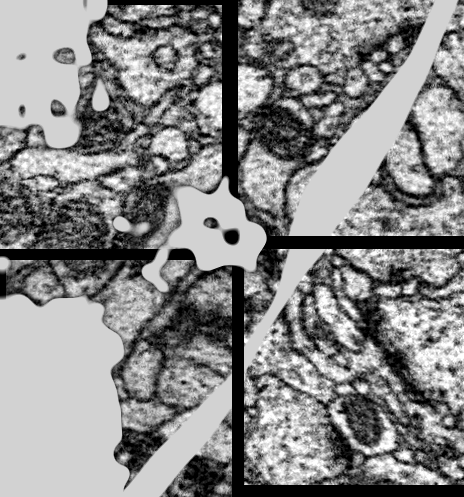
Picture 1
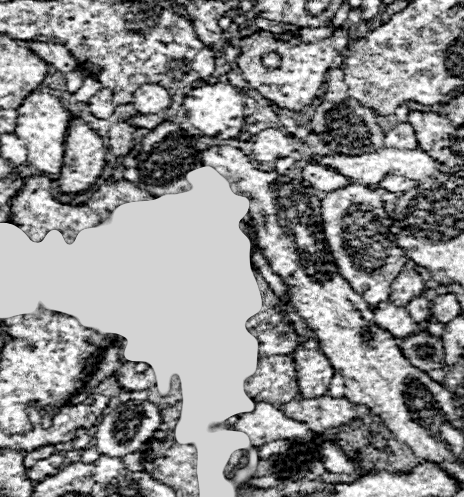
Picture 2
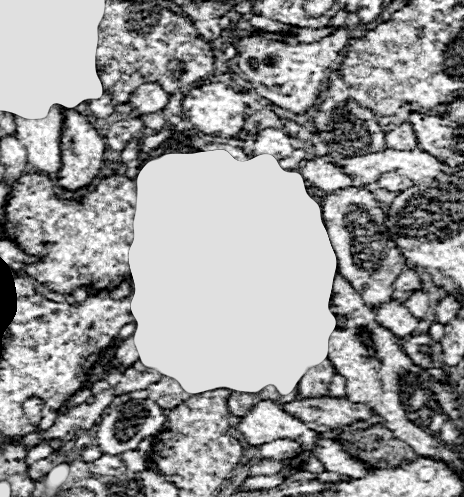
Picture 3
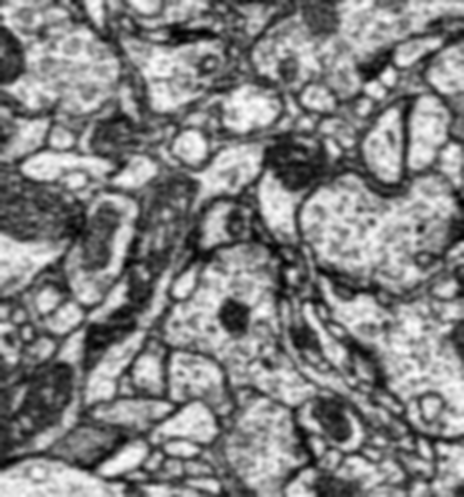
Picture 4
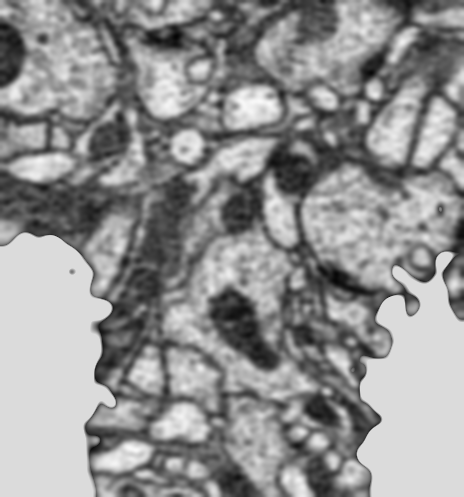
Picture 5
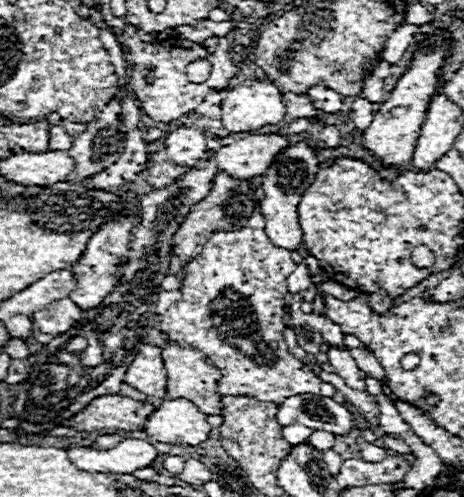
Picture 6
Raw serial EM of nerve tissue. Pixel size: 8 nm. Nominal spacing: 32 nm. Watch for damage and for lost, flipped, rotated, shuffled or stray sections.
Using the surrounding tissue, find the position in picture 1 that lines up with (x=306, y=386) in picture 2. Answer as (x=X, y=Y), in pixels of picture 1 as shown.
(x=148, y=388)

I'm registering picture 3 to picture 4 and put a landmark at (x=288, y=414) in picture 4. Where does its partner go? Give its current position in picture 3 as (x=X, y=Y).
(x=175, y=414)

